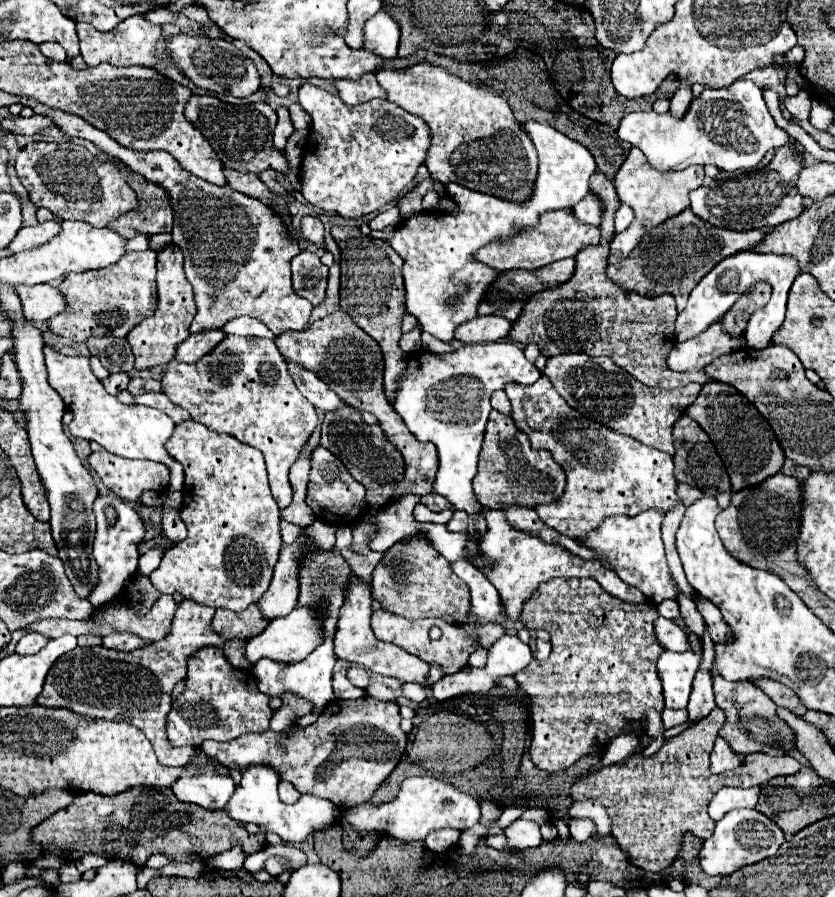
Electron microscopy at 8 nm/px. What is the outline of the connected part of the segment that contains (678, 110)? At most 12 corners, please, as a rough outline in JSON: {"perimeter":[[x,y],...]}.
{"perimeter":[[675,92],[669,110],[679,118],[687,112],[689,102]]}

